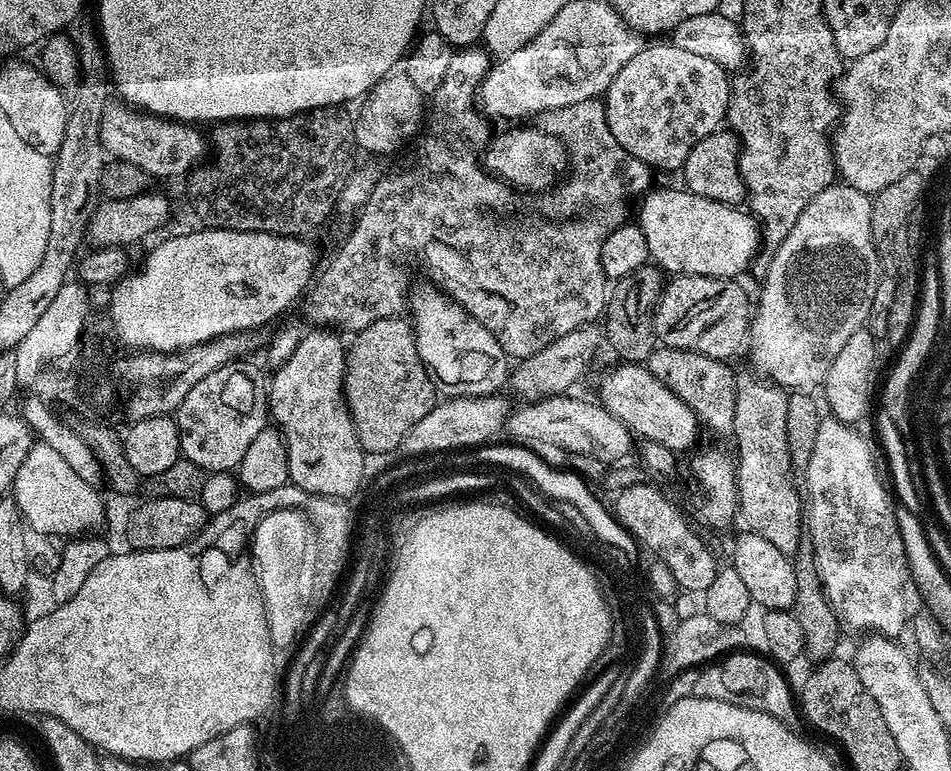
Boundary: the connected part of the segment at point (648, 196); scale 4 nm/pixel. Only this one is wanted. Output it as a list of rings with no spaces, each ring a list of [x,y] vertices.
[[[653,187],[643,193],[642,199],[639,201],[641,204],[638,223],[642,234],[646,234],[649,257],[668,274],[713,276],[723,280],[740,278],[740,275],[751,266],[756,251],[762,248],[760,226],[756,217],[739,207],[714,202],[705,196],[677,188]]]

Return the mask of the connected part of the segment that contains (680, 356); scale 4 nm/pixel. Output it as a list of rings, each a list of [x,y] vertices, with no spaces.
[[[658,346],[650,354],[646,366],[662,386],[674,390],[690,410],[700,419],[701,425],[712,432],[731,433],[734,422],[734,402],[736,401],[736,377],[732,372],[732,364],[706,358],[706,354],[698,354],[690,350],[678,350]]]

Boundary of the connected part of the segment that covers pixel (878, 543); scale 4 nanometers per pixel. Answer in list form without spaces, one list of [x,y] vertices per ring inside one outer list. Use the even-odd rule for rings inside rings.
[[[835,418],[820,421],[814,438],[814,450],[810,450],[810,462],[803,469],[808,479],[806,536],[812,546],[820,584],[841,625],[845,629],[853,628],[859,634],[896,638],[906,628],[904,583],[907,585],[910,580],[906,550],[903,549],[902,534],[895,522],[893,497],[887,487],[884,489],[880,472],[876,469],[876,456],[867,438],[856,431],[860,430]]]

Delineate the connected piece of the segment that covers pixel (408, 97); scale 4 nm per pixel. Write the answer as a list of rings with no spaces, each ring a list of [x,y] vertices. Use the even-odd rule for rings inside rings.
[[[391,72],[380,79],[363,97],[360,106],[353,124],[357,147],[363,153],[390,154],[400,149],[421,131],[426,118],[426,98],[403,72]]]

